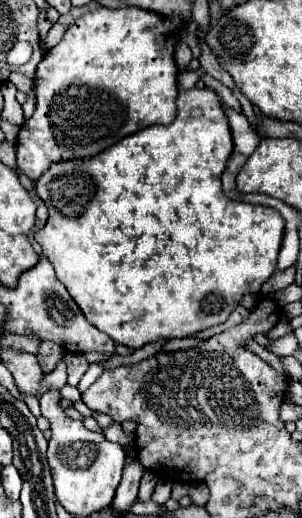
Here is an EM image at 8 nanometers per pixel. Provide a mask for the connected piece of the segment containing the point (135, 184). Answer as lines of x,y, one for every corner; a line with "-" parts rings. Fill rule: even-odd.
193,88
180,90
177,97
177,117
171,125
151,125
137,133
127,135
113,147
101,151
89,159
71,159
53,163
35,183
37,195
43,199
45,207
49,209
49,221
43,229
35,233
35,241
41,243
43,255
55,267
57,279
67,287
73,301
83,311
85,319
97,327
99,331
107,333
115,343
121,343
129,349
141,349
143,345
157,341
157,339
171,339
171,337
187,337
197,331
221,325
227,321
229,313
235,309
235,303
245,293
259,293
261,285
275,273
277,255
283,241
285,221
277,209
251,205
243,201
231,201
221,191
221,173
227,165
227,159
233,151
231,127
223,109
219,95
212,90

